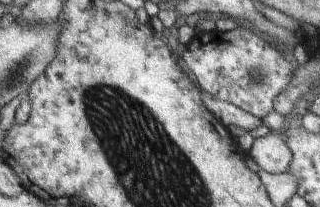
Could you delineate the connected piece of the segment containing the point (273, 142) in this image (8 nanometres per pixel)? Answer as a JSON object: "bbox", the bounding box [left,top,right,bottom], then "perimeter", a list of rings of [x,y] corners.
{"bbox":[249,133,292,174],"perimeter":[[[271,133],[262,138],[255,138],[249,155],[260,169],[270,174],[287,172],[292,158],[291,150],[284,142],[283,136]]]}

